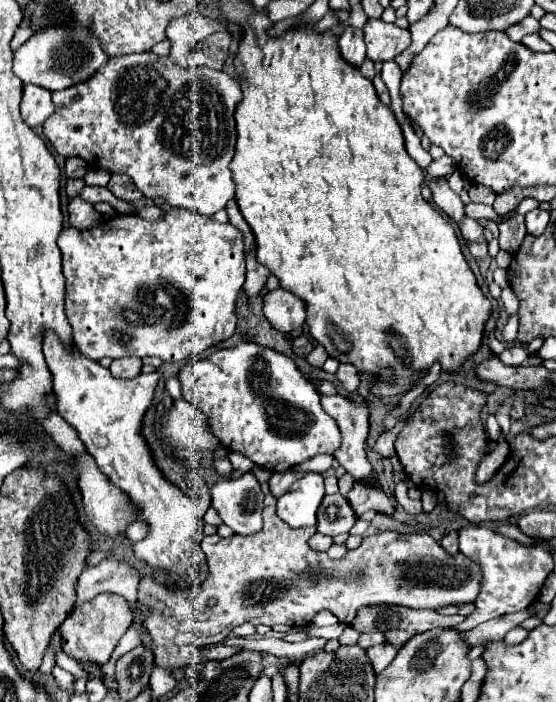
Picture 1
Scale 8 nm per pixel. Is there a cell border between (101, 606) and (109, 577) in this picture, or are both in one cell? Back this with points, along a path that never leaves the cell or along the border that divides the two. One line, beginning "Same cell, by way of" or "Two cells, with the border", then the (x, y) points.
Two cells, with the border (76, 605), (88, 602), (102, 593), (122, 596), (131, 605), (134, 617), (132, 626)

